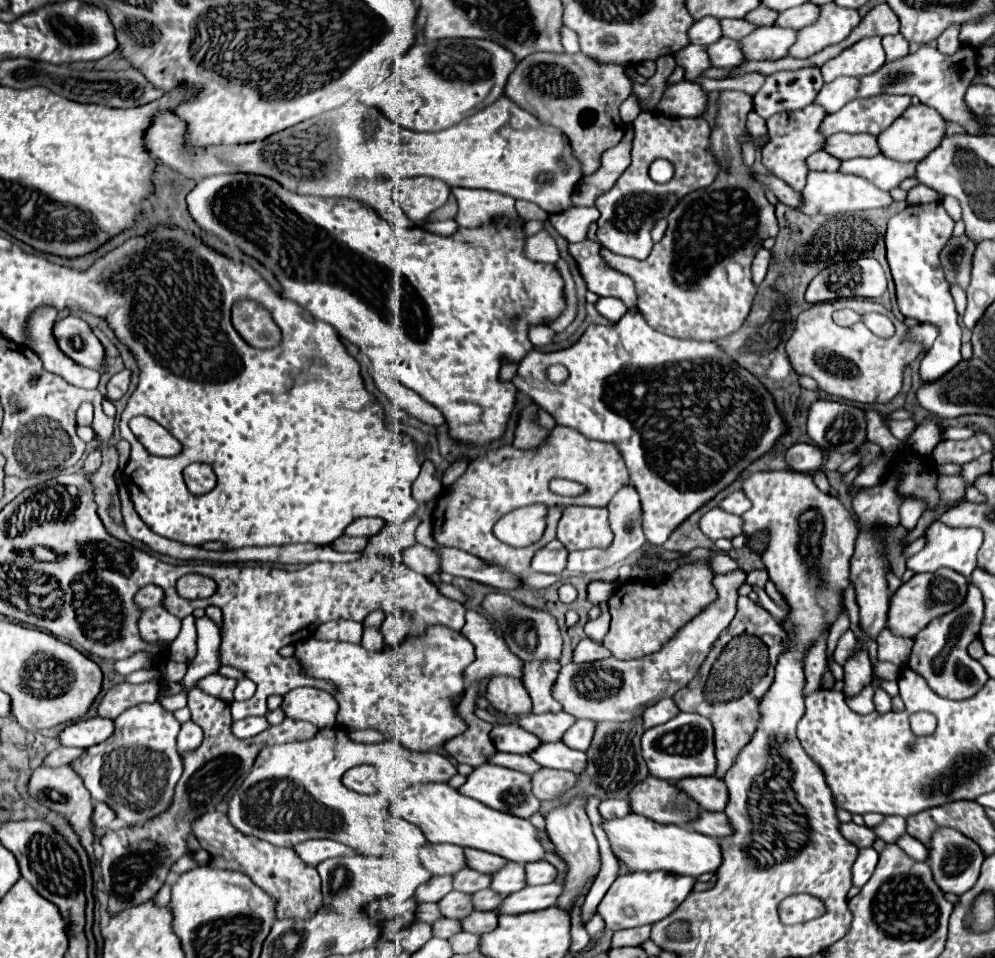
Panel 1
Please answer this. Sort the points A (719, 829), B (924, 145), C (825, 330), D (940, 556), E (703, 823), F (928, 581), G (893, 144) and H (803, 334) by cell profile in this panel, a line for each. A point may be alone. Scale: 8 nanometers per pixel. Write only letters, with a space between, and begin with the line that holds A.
A E
B G
C H
D
F

